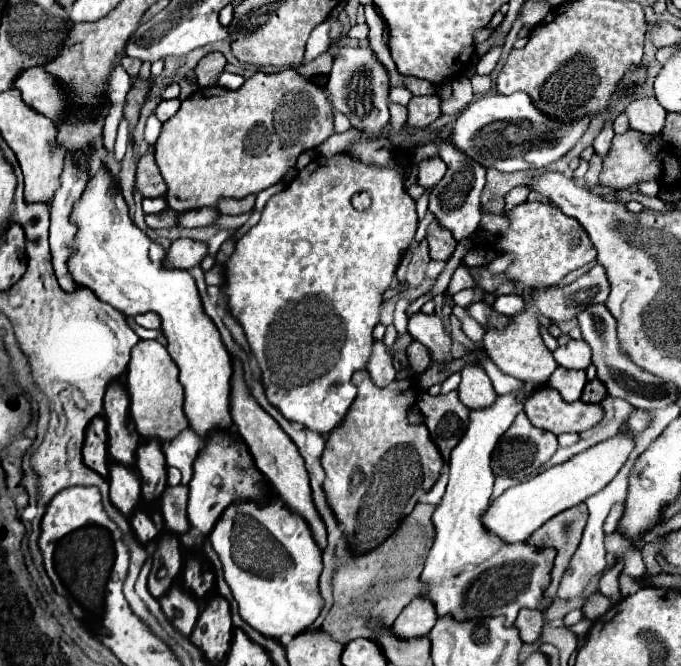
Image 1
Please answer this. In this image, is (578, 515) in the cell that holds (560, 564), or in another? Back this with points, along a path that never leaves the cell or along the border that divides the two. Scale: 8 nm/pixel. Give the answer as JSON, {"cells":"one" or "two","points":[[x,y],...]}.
{"cells":"one","points":[[563,558]]}

